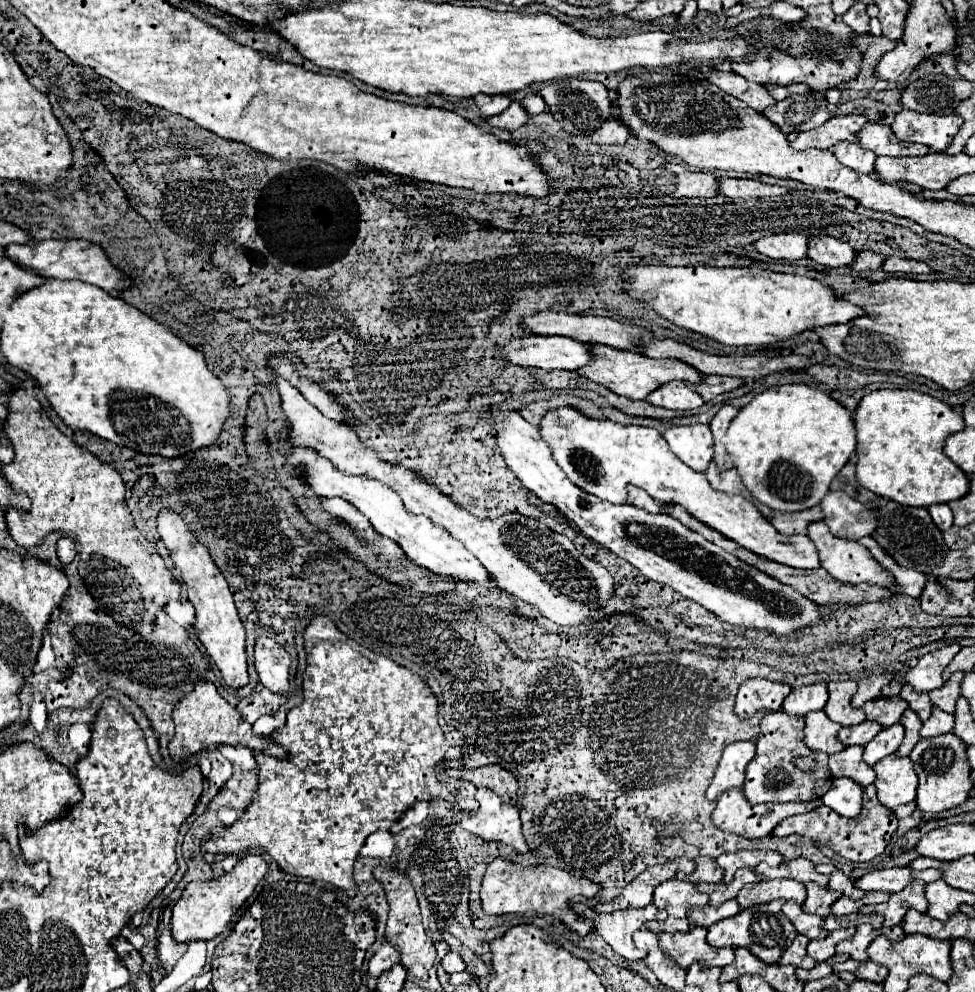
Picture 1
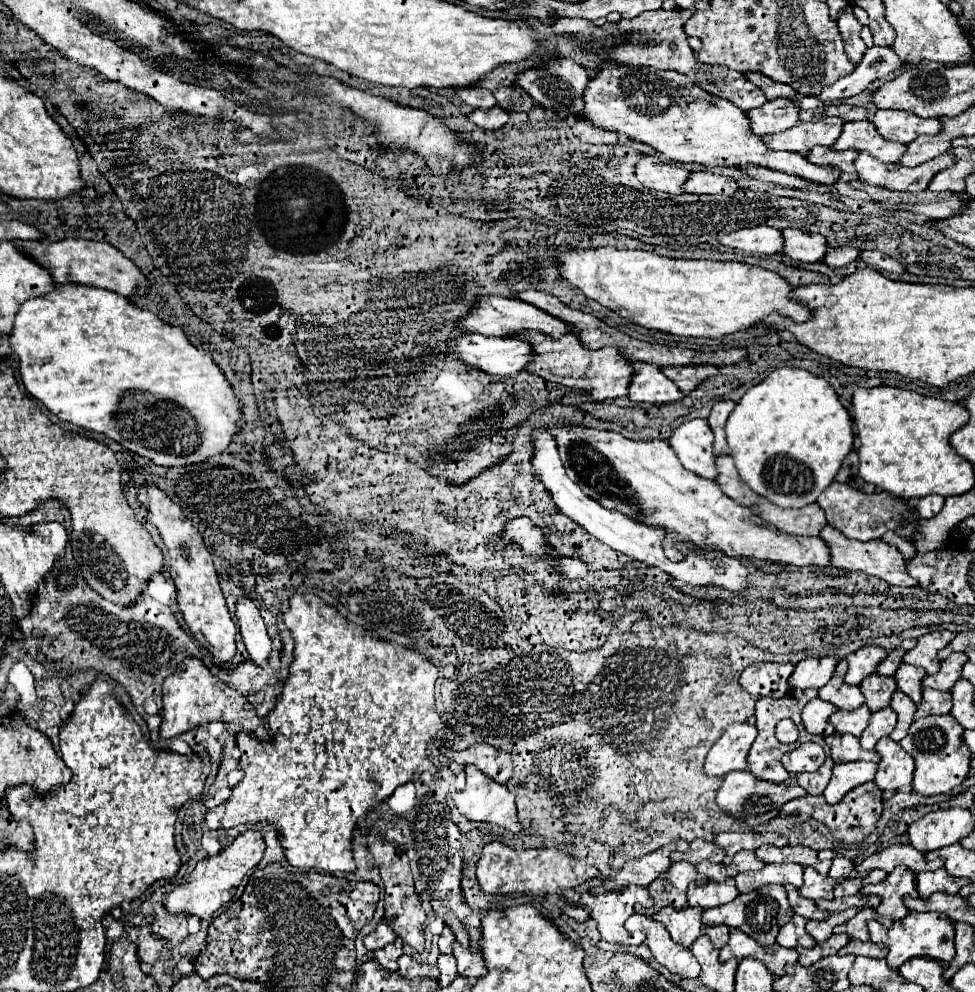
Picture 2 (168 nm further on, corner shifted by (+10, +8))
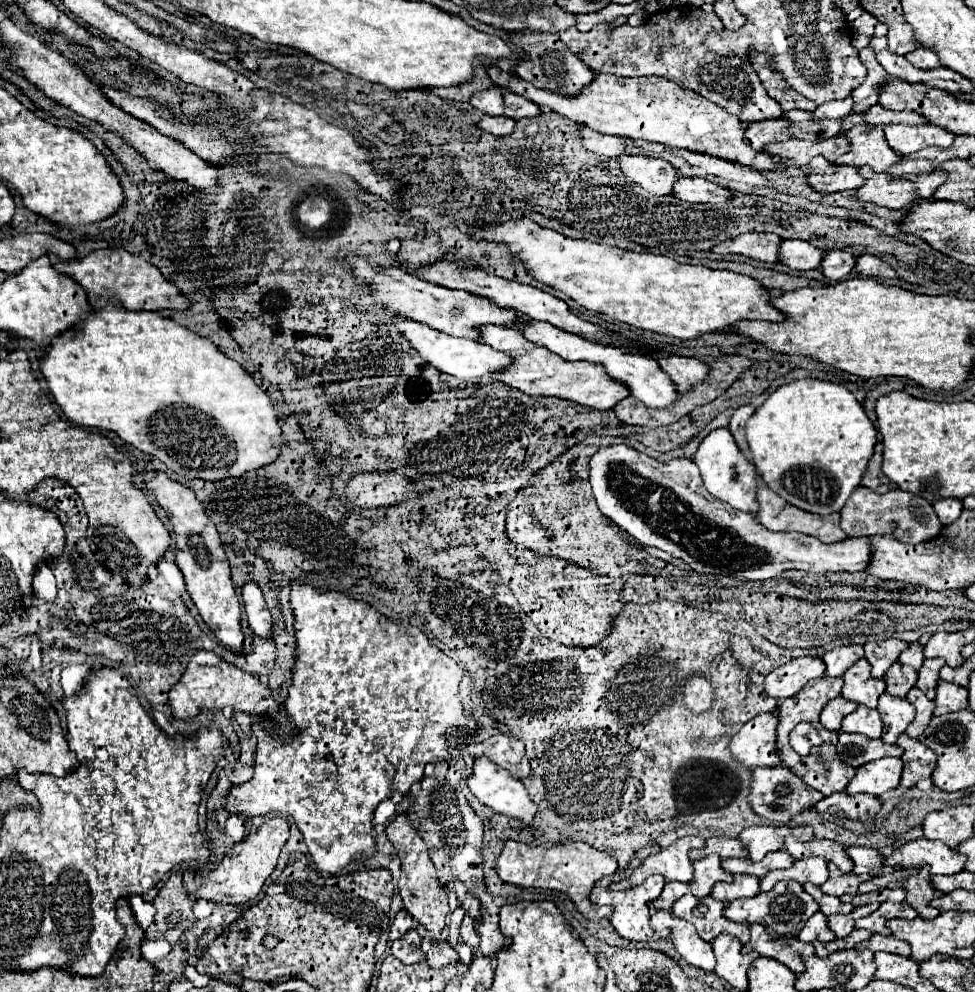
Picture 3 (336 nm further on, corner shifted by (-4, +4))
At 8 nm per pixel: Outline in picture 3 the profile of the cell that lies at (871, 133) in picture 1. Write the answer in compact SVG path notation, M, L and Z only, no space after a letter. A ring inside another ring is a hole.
M854 126L846 132L846 136L850 138L850 152L840 156L836 164L870 164L876 172L888 172L890 166L902 160L902 156L898 156L898 152L888 146L882 126L868 126L868 130L862 132L860 126Z

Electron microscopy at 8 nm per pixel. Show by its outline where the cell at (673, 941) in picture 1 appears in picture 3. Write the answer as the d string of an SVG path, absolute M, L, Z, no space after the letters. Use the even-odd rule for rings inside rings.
M682 896L672 906L672 914L682 920L692 922L702 940L712 942L718 934L728 932L728 934L736 936L742 944L746 944L750 940L748 924L746 922L744 924L730 922L728 918L724 918L722 910L724 910L724 904L710 896L706 896L702 900L698 900L694 896Z

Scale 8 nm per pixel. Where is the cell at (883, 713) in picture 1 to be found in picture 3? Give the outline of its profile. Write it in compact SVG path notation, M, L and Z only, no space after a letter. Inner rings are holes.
M894 664L886 674L884 674L884 682L886 682L886 694L894 696L894 698L904 698L908 694L908 690L916 684L916 670L914 668L906 668L902 664Z

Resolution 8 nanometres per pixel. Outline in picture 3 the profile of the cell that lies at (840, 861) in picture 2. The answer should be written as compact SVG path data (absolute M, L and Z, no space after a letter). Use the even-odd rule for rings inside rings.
M848 848L848 856L854 862L854 874L872 874L874 868L882 868L882 856L874 848Z

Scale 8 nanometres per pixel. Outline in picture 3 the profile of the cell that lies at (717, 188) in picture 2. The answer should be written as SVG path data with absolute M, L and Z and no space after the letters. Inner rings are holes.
M680 178L674 184L676 198L686 202L704 202L704 204L722 204L724 200L730 200L734 196L734 190L728 190L716 182L710 182L708 178Z

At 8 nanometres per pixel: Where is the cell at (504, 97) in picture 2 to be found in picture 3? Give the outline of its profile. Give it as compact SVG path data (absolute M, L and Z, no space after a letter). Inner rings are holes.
M488 66L488 76L492 78L496 86L510 90L504 94L504 104L506 104L504 114L514 120L532 118L540 114L540 108L544 110L550 108L552 112L566 116L572 122L590 126L592 130L600 134L612 134L612 136L646 140L646 142L660 142L670 148L686 148L692 152L746 164L756 170L778 170L778 172L786 170L784 162L774 160L774 156L766 152L758 152L750 148L750 144L744 140L744 132L746 132L744 122L738 120L738 116L726 112L714 102L702 98L698 92L686 90L678 82L668 80L664 76L622 78L614 74L596 74L592 84L578 96L558 96L546 90L534 88L530 86L530 82L514 76L512 72L500 72L496 66Z

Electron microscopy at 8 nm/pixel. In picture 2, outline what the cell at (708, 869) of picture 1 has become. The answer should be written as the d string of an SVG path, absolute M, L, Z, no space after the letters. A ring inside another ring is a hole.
M692 840L690 842L690 850L688 852L672 852L672 862L680 862L680 860L688 860L692 864L700 864L702 860L712 860L712 862L722 862L724 860L724 848L720 848L714 842L706 842L706 840Z

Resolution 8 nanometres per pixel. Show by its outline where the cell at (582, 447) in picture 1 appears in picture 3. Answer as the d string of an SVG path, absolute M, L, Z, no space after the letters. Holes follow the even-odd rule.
M618 444L618 446L606 446L606 448L598 448L596 454L590 456L590 484L592 484L592 494L598 502L598 508L602 510L602 514L606 514L608 518L612 518L614 522L618 522L618 526L622 526L626 532L630 532L636 540L642 540L642 544L650 544L650 546L656 546L664 552L672 552L672 556L678 556L680 560L684 560L694 572L704 572L704 574L736 574L738 578L746 578L746 580L766 580L766 578L774 578L786 570L804 570L804 572L858 572L858 570L866 570L866 564L870 562L870 544L868 544L868 538L846 538L842 542L834 542L834 544L824 544L820 542L818 538L814 536L806 536L806 534L798 534L798 532L770 532L766 530L758 520L756 516L748 514L748 512L742 512L742 510L736 510L732 508L730 504L714 498L702 484L702 478L700 478L700 472L698 472L698 466L690 460L690 458L674 458L674 460L668 460L668 462L658 462L626 444Z

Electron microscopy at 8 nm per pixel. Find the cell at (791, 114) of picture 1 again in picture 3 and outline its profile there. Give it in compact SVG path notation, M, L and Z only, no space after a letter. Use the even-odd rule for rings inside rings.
M774 118L774 120L760 120L760 122L752 122L748 124L746 130L746 140L752 148L762 150L766 144L770 142L784 142L788 138L792 138L790 134L790 120L782 118Z

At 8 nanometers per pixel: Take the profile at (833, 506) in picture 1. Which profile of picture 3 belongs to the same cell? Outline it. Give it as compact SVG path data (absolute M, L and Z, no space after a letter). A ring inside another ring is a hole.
M858 486L846 504L840 510L840 526L846 532L846 536L890 536L894 540L902 540L906 544L918 544L932 540L940 534L942 524L932 508L930 502L922 500L920 496L914 496L904 490L890 490L886 494L876 494L870 488Z

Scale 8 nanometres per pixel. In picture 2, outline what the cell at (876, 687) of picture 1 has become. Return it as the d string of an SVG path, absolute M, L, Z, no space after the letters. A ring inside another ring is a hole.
M876 644L862 646L860 650L848 654L846 660L848 660L850 668L848 668L848 674L844 676L844 682L846 684L860 684L868 674L876 672L876 666L880 660L884 660L884 656L886 656L886 650Z

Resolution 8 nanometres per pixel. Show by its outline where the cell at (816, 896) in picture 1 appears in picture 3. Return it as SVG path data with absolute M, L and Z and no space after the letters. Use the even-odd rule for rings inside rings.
M828 864L828 880L820 886L820 890L824 894L830 894L830 896L842 896L842 894L856 894L858 892L858 886L862 882L870 880L872 876L868 874L855 875L844 874L840 872L834 864Z

